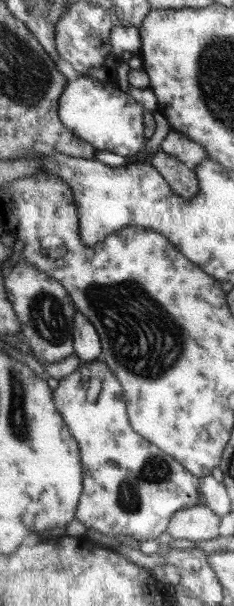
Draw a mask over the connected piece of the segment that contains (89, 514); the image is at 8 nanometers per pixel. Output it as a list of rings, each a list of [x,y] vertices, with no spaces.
[[[101,359],[82,362],[69,376],[54,382],[52,389],[81,455],[83,490],[75,518],[105,536],[132,536],[145,542],[161,536],[178,510],[197,505],[199,492],[194,474],[130,425],[124,396],[121,380]]]

